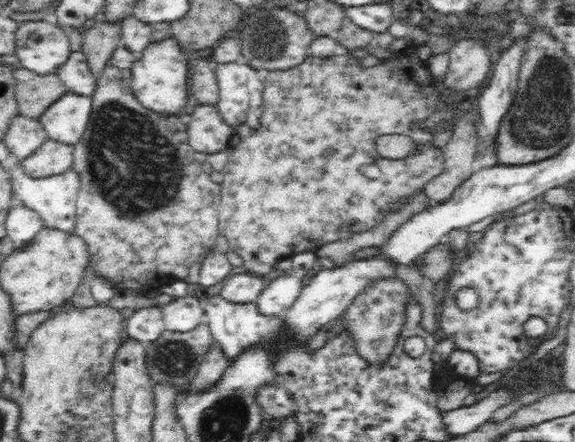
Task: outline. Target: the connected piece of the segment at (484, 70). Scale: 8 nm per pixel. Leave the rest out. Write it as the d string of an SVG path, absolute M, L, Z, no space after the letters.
M477 39L458 41L449 53L449 70L444 86L457 94L475 93L489 74L494 60L488 56L486 44Z

